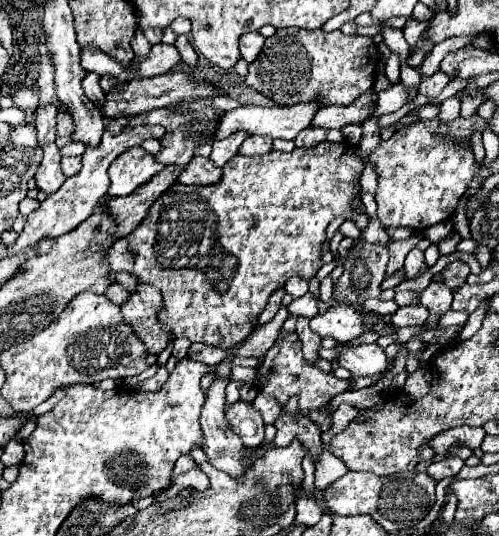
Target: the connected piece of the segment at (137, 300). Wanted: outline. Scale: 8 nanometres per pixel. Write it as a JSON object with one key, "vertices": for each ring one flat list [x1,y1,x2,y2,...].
{"vertices":[[140,285,140,291,132,291,128,301,120,305,124,323,134,329,136,337,152,351,152,355,158,355,172,341,172,337,164,335,162,327,158,327,158,307,162,307,162,297,154,285]]}

